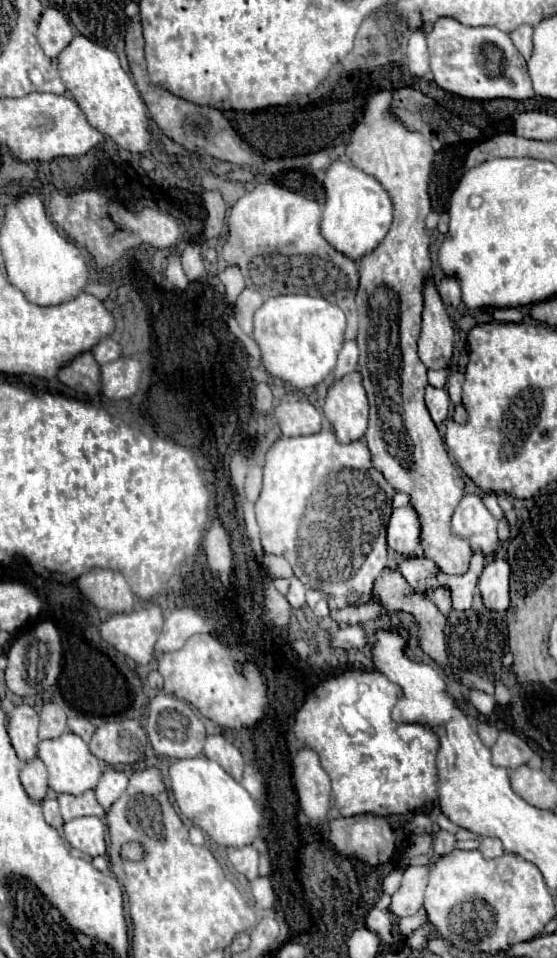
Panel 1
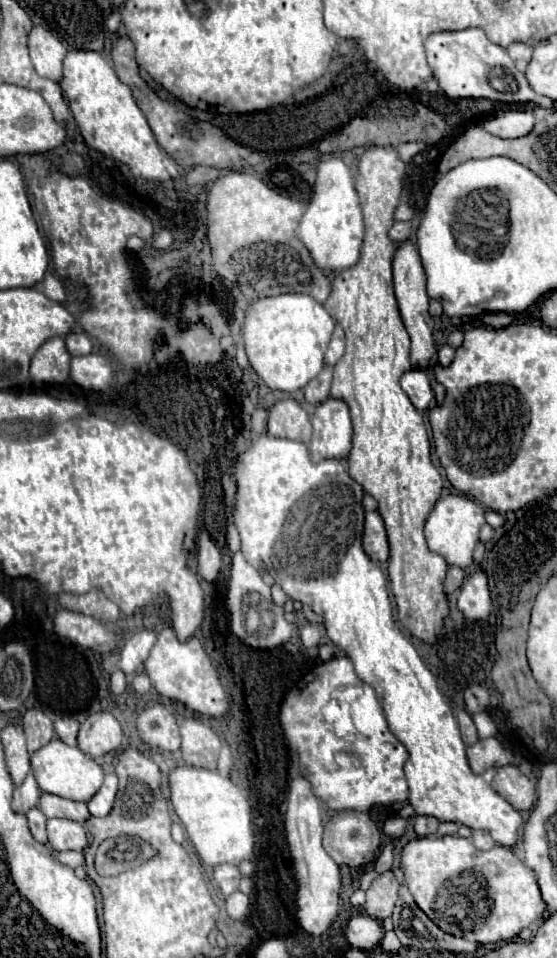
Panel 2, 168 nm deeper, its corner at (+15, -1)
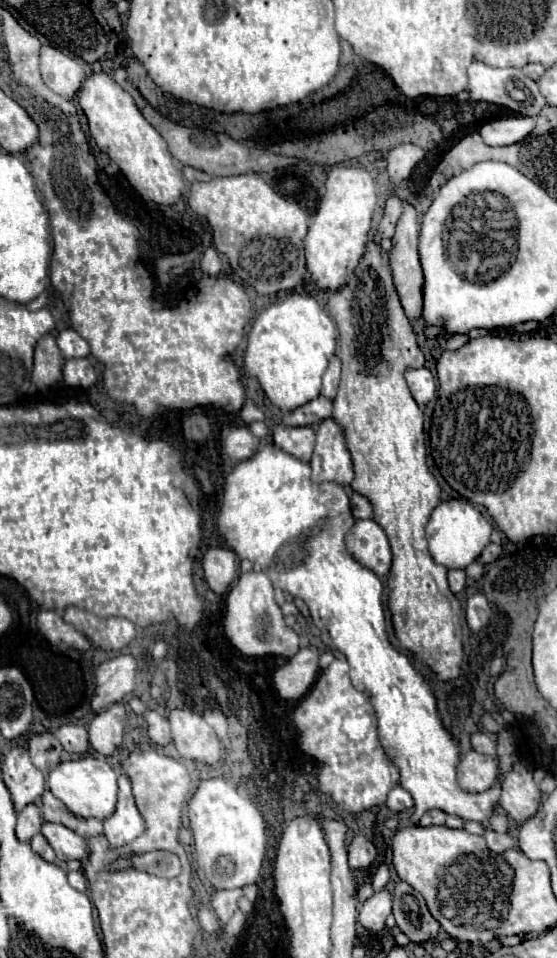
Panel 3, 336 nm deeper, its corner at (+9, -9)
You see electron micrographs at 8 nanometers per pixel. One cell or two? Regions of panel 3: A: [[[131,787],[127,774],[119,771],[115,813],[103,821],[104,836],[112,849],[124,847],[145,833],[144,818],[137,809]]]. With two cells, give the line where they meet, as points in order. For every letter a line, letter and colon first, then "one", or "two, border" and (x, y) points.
A: one

